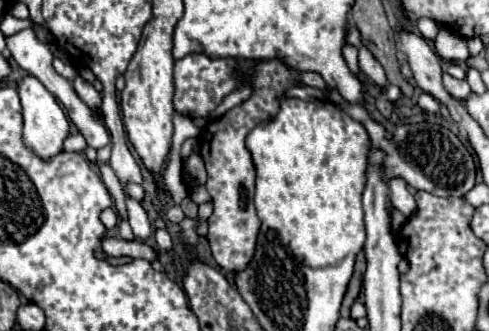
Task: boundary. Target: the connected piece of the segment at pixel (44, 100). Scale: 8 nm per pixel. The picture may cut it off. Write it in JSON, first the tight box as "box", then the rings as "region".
{"box":[18,75,70,157],"region":[[[26,75],[18,83],[18,95],[22,101],[22,115],[24,115],[24,143],[38,153],[40,157],[52,157],[62,151],[62,141],[70,133],[70,121],[60,107],[58,99],[34,77]]]}

